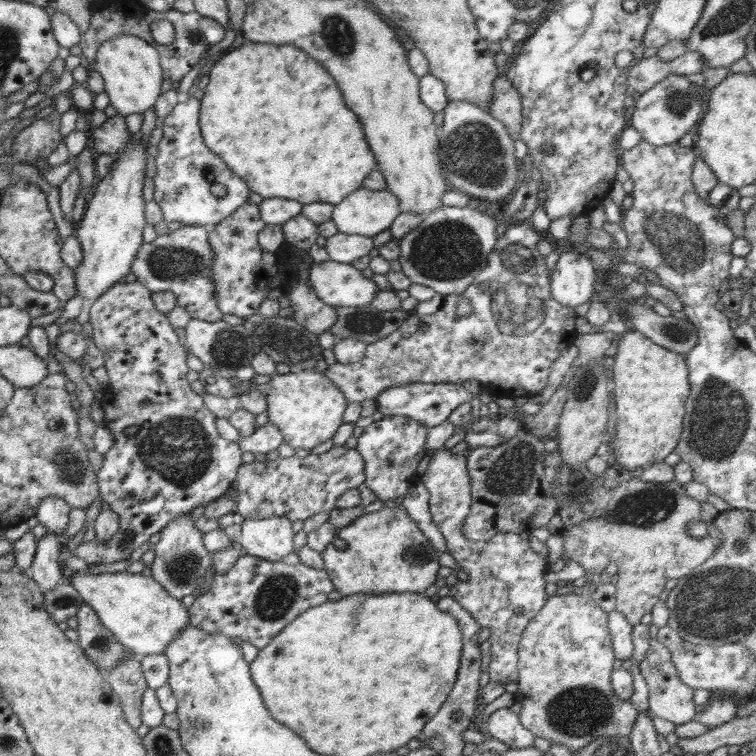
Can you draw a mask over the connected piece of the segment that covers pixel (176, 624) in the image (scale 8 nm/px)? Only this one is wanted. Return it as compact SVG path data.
M87 571L66 572L67 581L81 595L84 604L88 604L98 616L102 625L120 642L120 645L136 654L137 657L148 654L164 654L171 643L190 626L188 609L182 605L180 598L172 597L152 577L146 577L141 573L126 571L115 573L92 574Z

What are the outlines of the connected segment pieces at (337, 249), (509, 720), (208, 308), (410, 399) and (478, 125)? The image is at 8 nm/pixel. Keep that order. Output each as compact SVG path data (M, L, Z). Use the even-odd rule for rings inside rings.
M336 233L326 239L324 246L330 260L334 262L352 263L370 253L374 248L374 239L361 234Z
M510 707L494 711L485 723L485 734L499 740L508 749L528 749L534 747L535 735L522 726L519 716Z
M183 225L179 229L157 236L152 242L143 243L131 265L136 280L151 293L170 291L176 295L177 304L184 307L192 319L214 322L222 319L218 297L214 295L212 272L216 254L208 241L210 227Z
M408 382L408 384L402 384L402 386L390 386L390 388L386 388L384 392L380 392L375 401L377 410L386 417L404 415L418 420L430 428L442 424L452 414L454 409L466 402L470 403L472 398L478 397L478 395L468 391L460 383L440 382L438 384L426 384L424 382Z
M450 100L444 109L444 124L442 130L437 132L439 138L439 156L443 176L450 190L462 192L472 199L482 203L503 203L513 196L516 188L519 170L515 156L515 141L504 124L493 118L488 110L466 101Z

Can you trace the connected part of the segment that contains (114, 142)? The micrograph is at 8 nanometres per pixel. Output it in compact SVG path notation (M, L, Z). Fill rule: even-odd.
M122 115L109 118L103 126L96 130L94 136L96 157L108 154L113 158L117 158L117 155L127 146L127 143L134 138L127 127L126 119Z

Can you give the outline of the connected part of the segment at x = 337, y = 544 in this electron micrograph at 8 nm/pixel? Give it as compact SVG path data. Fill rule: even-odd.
M394 503L378 508L375 512L364 513L352 520L345 527L337 529L336 541L328 544L321 552L324 570L331 578L334 588L342 597L354 594L394 594L412 593L424 594L426 588L432 586L438 579L440 551L434 548L428 537L420 531L418 523L408 515L401 505Z

